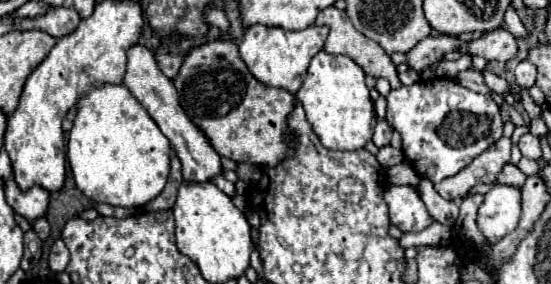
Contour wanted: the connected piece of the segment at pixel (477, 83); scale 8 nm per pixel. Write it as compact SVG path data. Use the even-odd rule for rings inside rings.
M460 72L460 74L456 76L456 80L458 80L464 88L468 88L468 90L484 92L484 94L492 94L492 96L494 96L494 100L496 100L498 104L502 104L502 96L494 94L494 92L492 92L492 90L488 90L488 86L484 84L482 72Z

